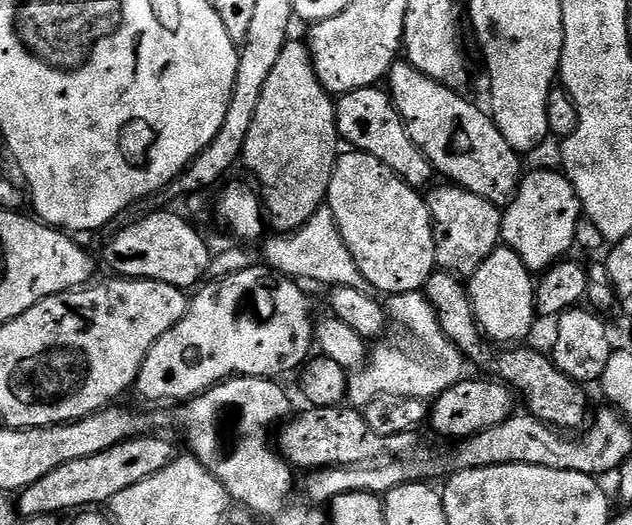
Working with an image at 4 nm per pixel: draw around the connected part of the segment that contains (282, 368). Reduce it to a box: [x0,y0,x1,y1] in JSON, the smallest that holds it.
[136,267,316,403]

